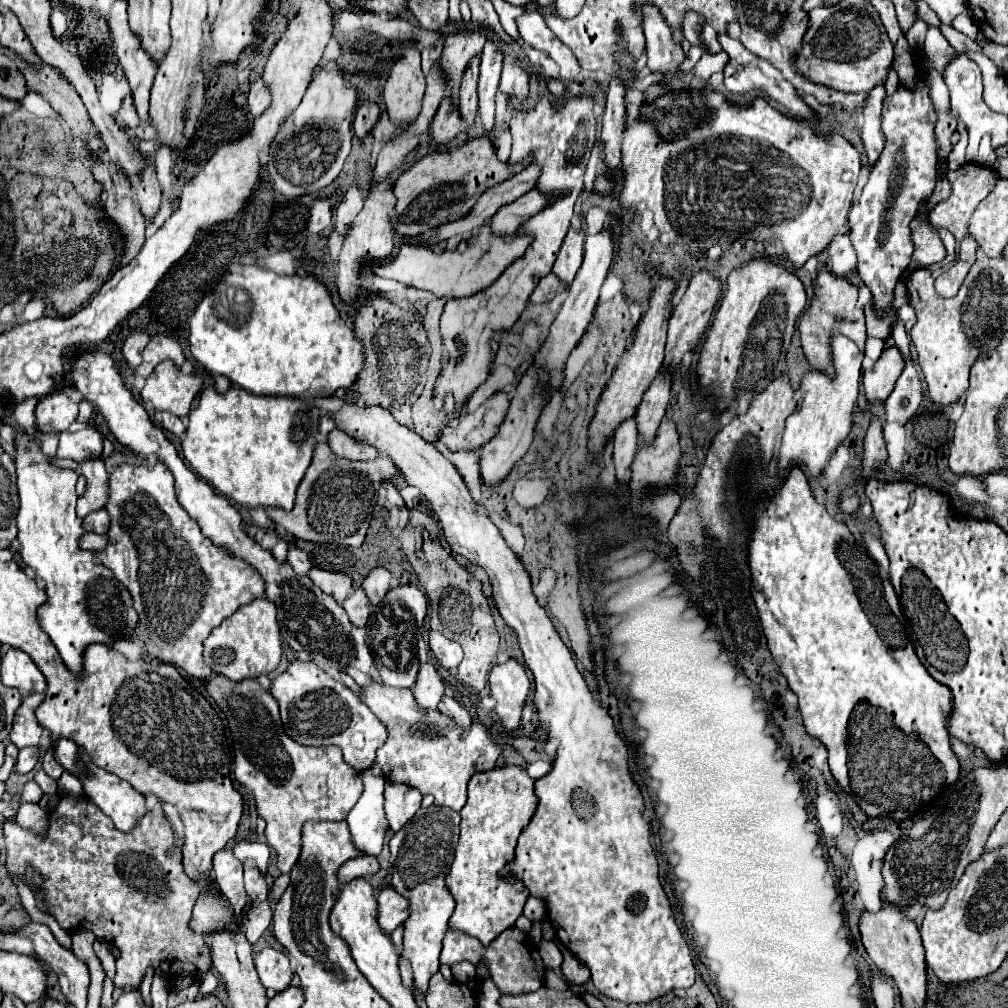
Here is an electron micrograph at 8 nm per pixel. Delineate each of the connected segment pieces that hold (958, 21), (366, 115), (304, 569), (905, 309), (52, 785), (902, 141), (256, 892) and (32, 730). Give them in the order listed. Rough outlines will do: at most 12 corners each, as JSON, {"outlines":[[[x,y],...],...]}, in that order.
{"outlines":[[[969,10],[961,12],[951,26],[975,40],[979,28]],[[365,102],[355,113],[355,136],[371,134],[379,120],[377,102]],[[289,546],[287,562],[297,574],[309,574],[311,562],[301,548]],[[909,304],[899,308],[899,318],[905,330],[915,324],[915,310]],[[40,770],[34,777],[44,794],[57,793],[57,781]],[[927,84],[883,102],[887,144],[849,212],[875,312],[909,266],[935,188]],[[245,862],[245,890],[253,902],[267,900],[269,886],[253,862]],[[43,694],[23,698],[9,740],[17,748],[39,746],[41,726],[35,710]]]}

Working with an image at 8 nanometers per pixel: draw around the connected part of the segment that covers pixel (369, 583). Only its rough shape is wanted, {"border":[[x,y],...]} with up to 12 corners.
{"border":[[373,568],[361,586],[373,606],[391,588],[391,572]]}

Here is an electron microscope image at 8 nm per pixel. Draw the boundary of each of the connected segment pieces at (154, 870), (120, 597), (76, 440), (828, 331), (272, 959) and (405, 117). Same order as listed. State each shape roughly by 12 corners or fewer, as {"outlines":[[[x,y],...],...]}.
{"outlines":[[[61,798],[9,874],[43,874],[63,930],[119,948],[113,984],[213,970],[199,880],[161,808],[135,832]],[[17,434],[19,542],[65,666],[131,638],[137,610],[83,550],[77,474]],[[95,428],[63,432],[59,458],[77,464],[101,456],[103,438]],[[821,270],[799,320],[811,368],[835,376],[831,340],[843,322],[865,352],[857,288]],[[267,948],[254,957],[265,988],[281,992],[293,970],[285,952]],[[407,46],[383,88],[389,120],[415,122],[425,94],[421,56]]]}

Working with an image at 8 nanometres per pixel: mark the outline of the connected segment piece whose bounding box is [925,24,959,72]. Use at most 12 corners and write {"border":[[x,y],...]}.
{"border":[[927,26],[925,52],[935,68],[959,52],[951,48],[937,26]]}

